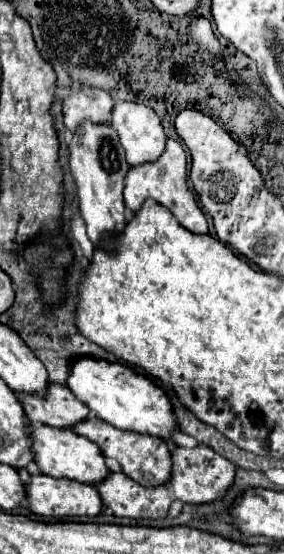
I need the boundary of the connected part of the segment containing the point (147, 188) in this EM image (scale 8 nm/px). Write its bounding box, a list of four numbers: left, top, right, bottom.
[125,138,207,234]

